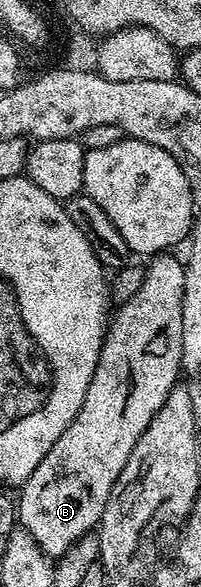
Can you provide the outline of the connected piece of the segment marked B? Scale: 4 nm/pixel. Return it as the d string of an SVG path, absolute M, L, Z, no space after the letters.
M174 253L155 255L147 263L150 264L145 264L144 281L140 285L140 289L136 289L136 293L132 293L132 297L128 297L128 301L113 312L106 337L102 343L100 361L96 365L96 373L92 375L92 385L88 385L88 393L84 393L84 405L80 405L80 413L76 413L76 417L72 417L72 425L68 425L68 429L64 429L64 433L60 433L60 437L56 437L56 445L52 445L52 449L48 449L48 453L44 453L44 461L40 461L40 465L36 465L36 469L32 469L32 473L25 483L21 484L22 496L17 496L16 499L16 519L20 527L35 539L36 545L43 553L51 557L65 554L73 543L78 543L97 528L100 517L104 513L104 505L108 505L112 485L116 485L116 477L120 477L120 469L124 469L124 465L128 465L128 457L132 453L132 449L136 449L136 441L140 441L140 435L144 433L144 429L148 429L152 417L156 417L156 413L160 413L160 405L164 405L164 401L168 401L168 393L172 393L172 389L179 382L178 375L183 374L181 326L184 306L184 263L181 258L178 260Z

